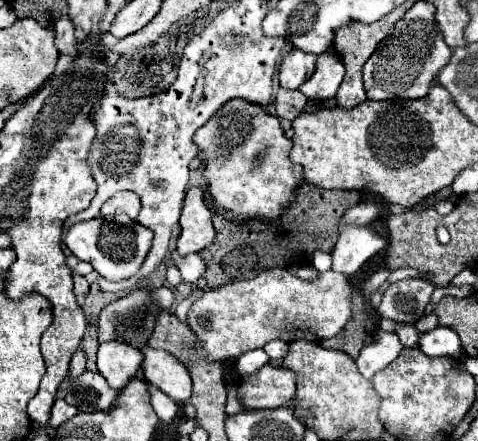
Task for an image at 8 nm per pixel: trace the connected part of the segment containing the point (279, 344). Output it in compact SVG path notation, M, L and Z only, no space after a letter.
M276 339L276 341L270 341L270 343L264 347L264 351L268 353L270 361L278 361L278 359L282 359L282 357L288 353L288 343L282 341L282 339Z

